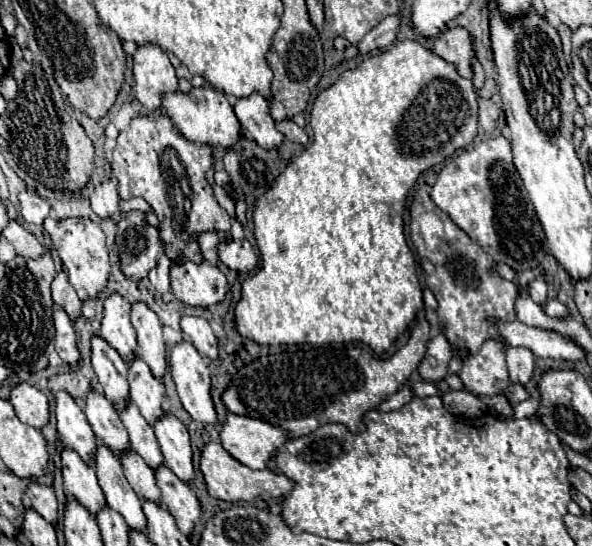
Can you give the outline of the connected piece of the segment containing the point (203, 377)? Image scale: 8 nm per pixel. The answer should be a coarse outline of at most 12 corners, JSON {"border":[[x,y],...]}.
{"border":[[171,349],[171,375],[185,411],[217,423],[211,373],[199,351]]}

